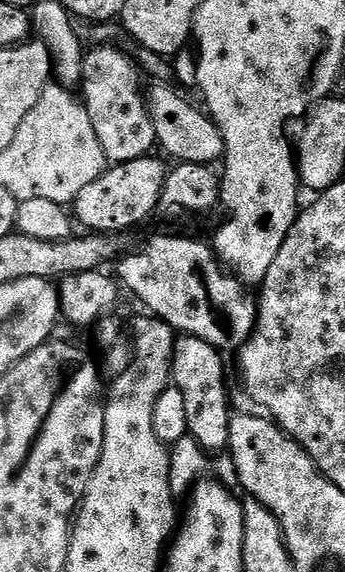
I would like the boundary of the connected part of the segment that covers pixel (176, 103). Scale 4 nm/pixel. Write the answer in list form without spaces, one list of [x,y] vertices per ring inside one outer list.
[[[154,82],[148,88],[148,107],[152,126],[156,130],[156,144],[159,149],[167,152],[165,155],[171,161],[181,163],[198,163],[213,165],[213,160],[223,159],[226,147],[222,141],[222,135],[209,115],[197,103],[189,104],[183,93],[177,87],[166,82]]]

